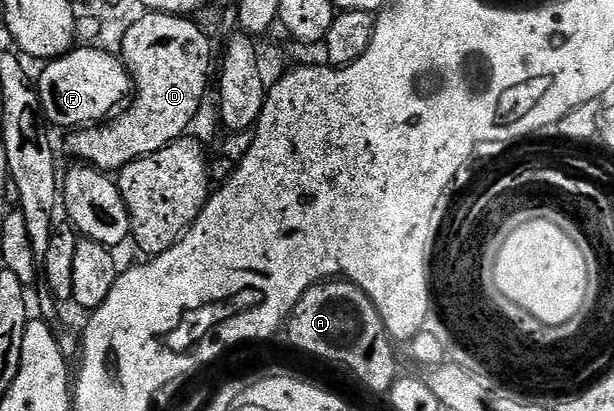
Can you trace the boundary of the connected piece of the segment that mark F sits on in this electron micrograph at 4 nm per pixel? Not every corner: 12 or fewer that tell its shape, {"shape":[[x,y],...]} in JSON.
{"shape":[[79,45],[37,77],[43,116],[98,125],[133,91],[118,54]]}

